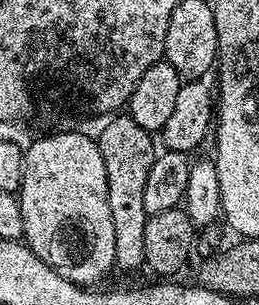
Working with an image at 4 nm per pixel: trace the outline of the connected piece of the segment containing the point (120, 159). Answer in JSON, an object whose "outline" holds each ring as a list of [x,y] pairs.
{"outline":[[[116,115],[105,121],[108,122],[98,136],[98,144],[102,151],[102,163],[106,163],[110,217],[114,224],[115,266],[130,271],[141,268],[144,262],[145,227],[150,215],[145,211],[143,192],[146,175],[150,175],[150,167],[154,167],[158,148],[152,142],[153,134],[138,127],[132,117]]]}

